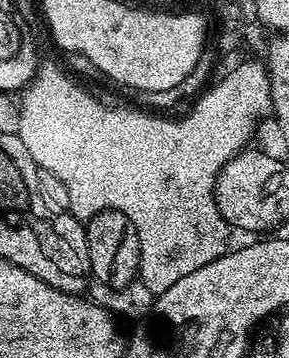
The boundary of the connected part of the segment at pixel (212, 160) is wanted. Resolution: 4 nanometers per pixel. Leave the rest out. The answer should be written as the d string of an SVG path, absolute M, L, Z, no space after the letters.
M247 60L239 65L234 73L222 80L221 83L210 83L198 95L195 107L188 112L184 118L179 118L176 122L170 122L169 119L163 118L167 116L155 116L159 118L150 118L142 109L139 110L123 110L124 108L113 108L102 106L98 102L94 93L86 94L73 79L67 78L67 74L63 70L58 70L55 66L38 67L38 71L34 78L26 85L22 91L23 102L18 103L19 108L19 132L18 136L25 144L25 148L29 152L29 156L39 167L40 171L52 174L57 181L63 185L63 190L67 193L67 198L71 201L69 206L70 213L74 214L80 220L92 218L95 214L101 214L105 210L116 210L121 212L133 224L133 228L137 231L137 240L139 241L139 273L138 281L145 284L145 288L149 288L149 292L156 296L165 293L169 288L173 288L173 284L177 284L177 280L181 280L181 276L189 276L189 272L197 272L197 268L205 268L205 264L209 264L213 260L217 260L221 255L227 253L229 243L233 238L232 227L228 226L227 221L221 216L221 212L215 203L215 177L221 172L221 168L240 150L248 145L247 142L251 138L251 128L255 124L255 114L272 113L271 109L271 77L267 74L266 65L262 61L253 62Z

